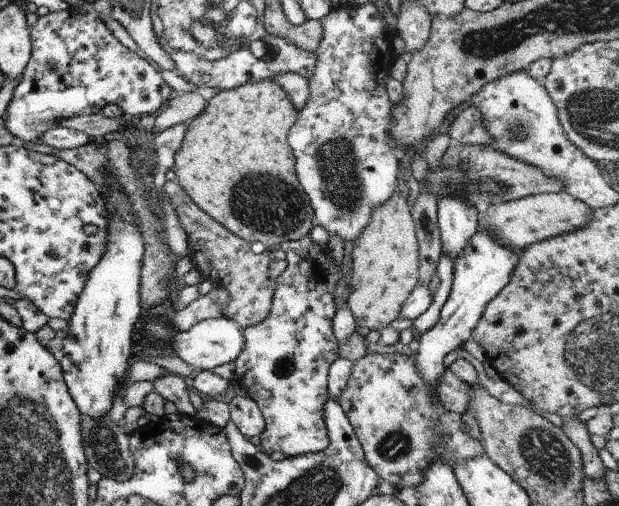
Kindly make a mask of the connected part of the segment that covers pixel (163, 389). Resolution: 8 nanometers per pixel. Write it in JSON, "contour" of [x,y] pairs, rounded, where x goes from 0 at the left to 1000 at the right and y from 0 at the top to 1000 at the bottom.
{"contour":[[[265,733],[262,745],[246,753],[247,775],[255,777],[268,794],[275,792],[286,806],[286,816],[297,816],[305,824],[315,824],[317,812],[307,798],[304,769],[297,749],[291,741]]]}

